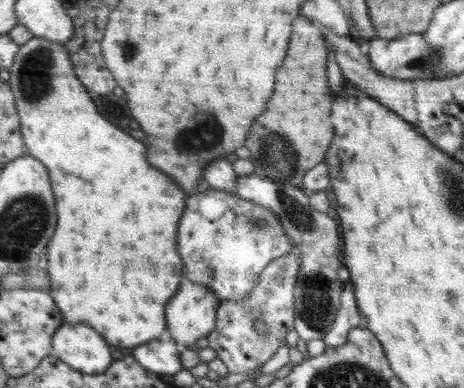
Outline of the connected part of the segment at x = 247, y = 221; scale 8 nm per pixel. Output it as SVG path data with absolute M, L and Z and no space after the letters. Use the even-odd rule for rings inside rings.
M209 188L205 192L189 195L187 208L179 220L177 232L177 252L183 261L183 278L191 282L210 285L220 301L245 298L259 282L261 271L276 258L287 254L292 248L289 236L285 234L280 220L264 206L259 206L237 194Z

